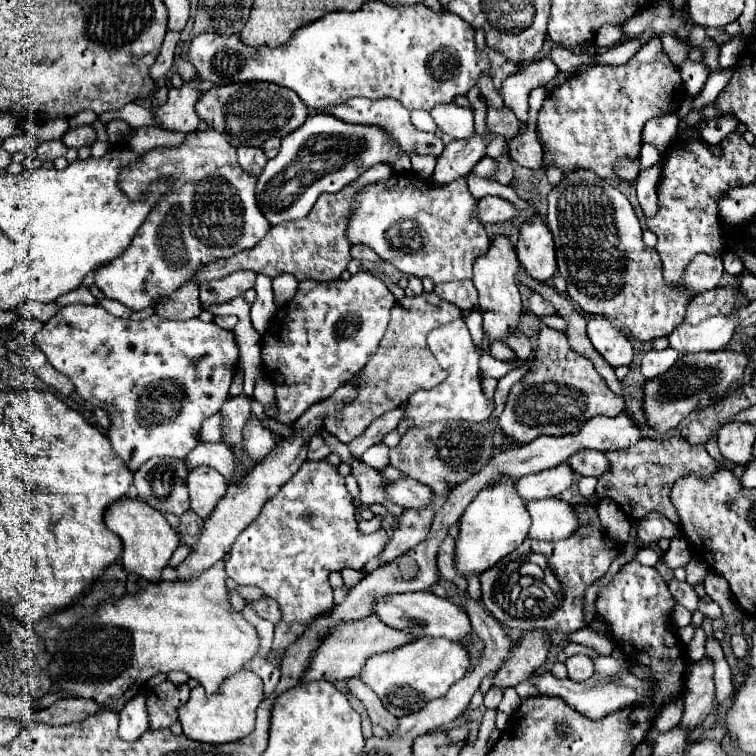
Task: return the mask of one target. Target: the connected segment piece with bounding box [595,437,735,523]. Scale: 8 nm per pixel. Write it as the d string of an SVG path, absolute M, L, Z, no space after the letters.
M673 437L673 439L661 439L661 441L651 441L651 439L643 439L633 447L627 449L619 449L619 451L609 451L605 453L613 465L613 473L605 473L605 477L599 479L597 483L597 497L605 499L609 497L611 501L615 501L619 505L619 509L631 519L637 521L641 519L645 513L651 511L659 511L663 513L669 521L679 523L679 515L671 503L671 487L677 481L677 477L683 475L699 475L701 479L711 477L711 473L715 473L717 467L727 467L733 469L735 465L729 461L713 461L707 453L705 447L697 445L697 449L693 449L693 445L687 443L687 439L683 437Z

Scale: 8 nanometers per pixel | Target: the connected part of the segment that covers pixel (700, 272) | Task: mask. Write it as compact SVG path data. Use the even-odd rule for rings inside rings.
M705 253L697 255L689 269L685 269L685 287L693 289L695 295L715 289L721 279L721 257L709 257Z

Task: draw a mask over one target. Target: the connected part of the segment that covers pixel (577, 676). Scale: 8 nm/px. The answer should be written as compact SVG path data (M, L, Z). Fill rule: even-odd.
M573 655L567 659L565 665L571 681L589 681L595 675L593 661L587 655Z

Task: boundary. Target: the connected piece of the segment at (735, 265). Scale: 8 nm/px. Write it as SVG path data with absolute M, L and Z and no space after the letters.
M727 253L723 257L723 265L725 265L725 271L731 273L731 275L739 275L743 271L743 263L739 257L735 257L733 253Z

